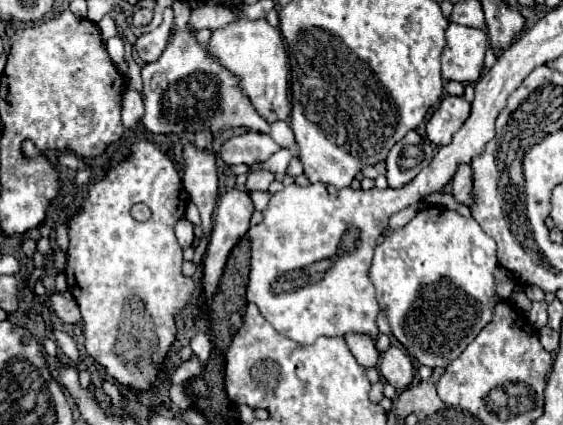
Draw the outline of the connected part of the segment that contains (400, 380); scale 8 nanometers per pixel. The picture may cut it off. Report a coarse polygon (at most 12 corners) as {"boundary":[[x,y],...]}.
{"boundary":[[399,347],[381,355],[379,371],[397,391],[413,381],[411,357]]}

